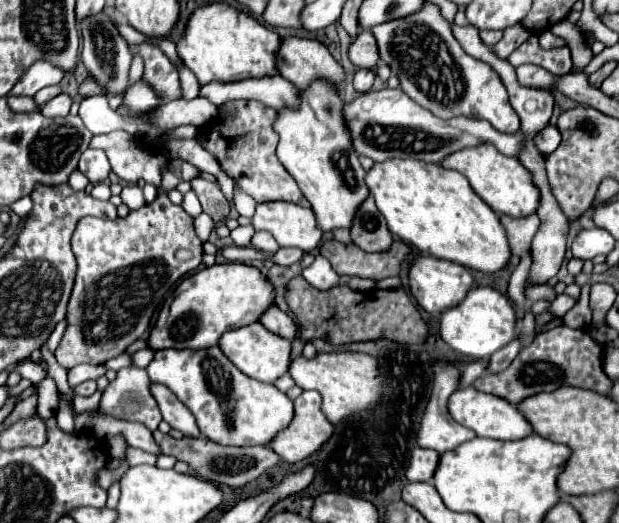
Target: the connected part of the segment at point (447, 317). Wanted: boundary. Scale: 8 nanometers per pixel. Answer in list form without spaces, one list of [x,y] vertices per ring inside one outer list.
[[[476,285],[468,297],[442,313],[440,317],[442,339],[458,353],[474,359],[490,359],[498,349],[516,339],[516,311],[510,299],[492,287]]]

